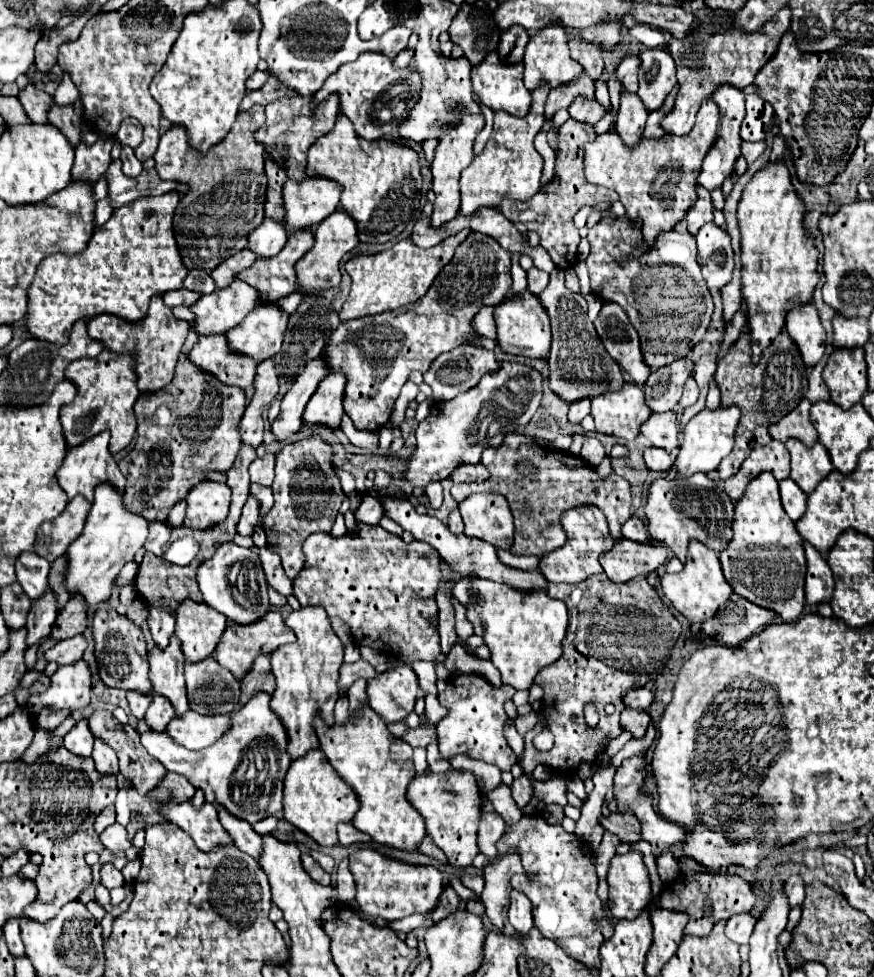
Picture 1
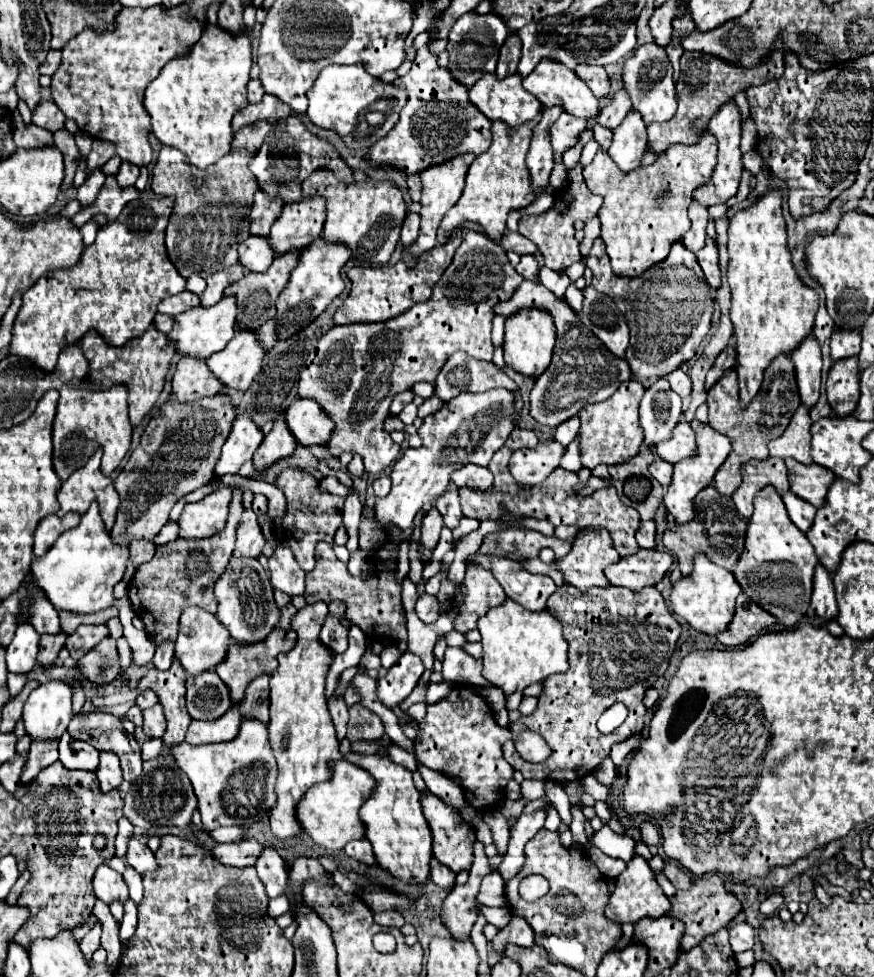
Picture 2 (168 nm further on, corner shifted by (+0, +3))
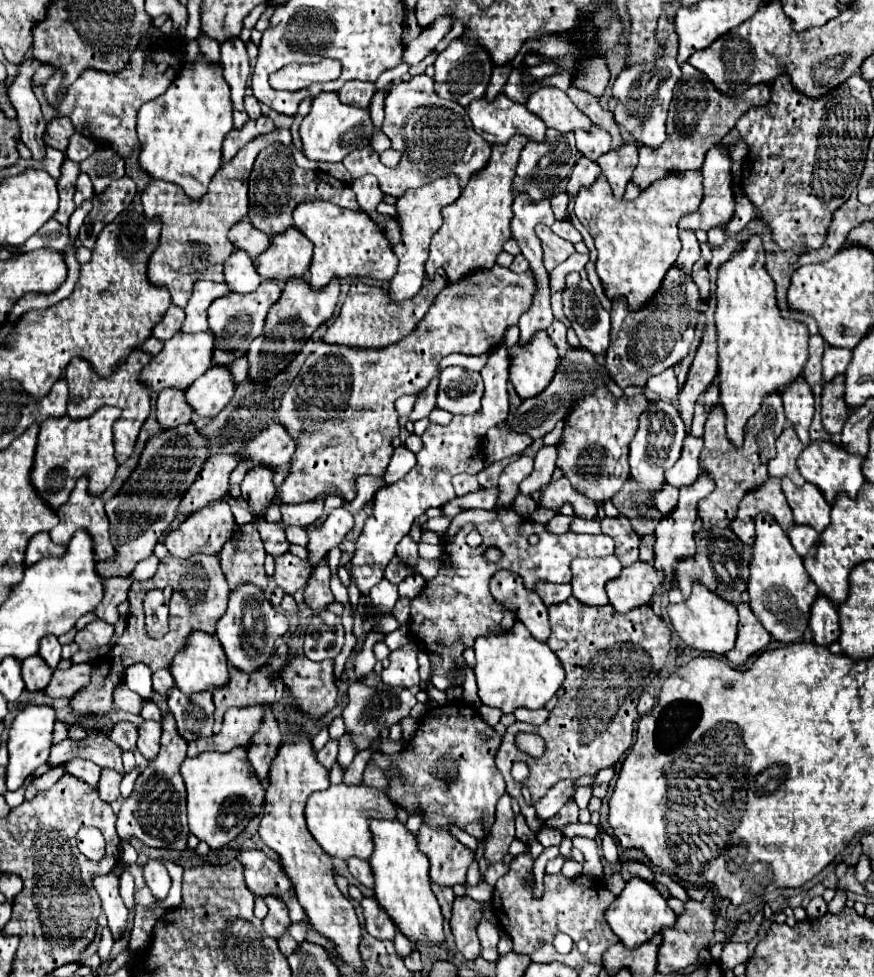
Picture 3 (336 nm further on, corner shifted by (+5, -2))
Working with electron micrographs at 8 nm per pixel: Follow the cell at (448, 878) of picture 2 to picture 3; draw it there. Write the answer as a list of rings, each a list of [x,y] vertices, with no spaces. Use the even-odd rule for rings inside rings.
[[[433,883],[433,893],[435,893],[435,897],[437,897],[437,901],[439,901],[439,905],[441,905],[441,913],[443,913],[443,917],[445,919],[449,919],[451,917],[451,907],[453,907],[453,891],[451,891],[451,887],[437,887],[435,883]]]

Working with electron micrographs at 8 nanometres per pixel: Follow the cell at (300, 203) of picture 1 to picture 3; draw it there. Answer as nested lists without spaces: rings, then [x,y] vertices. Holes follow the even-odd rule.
[[[289,227],[271,239],[269,249],[255,259],[255,267],[261,277],[285,283],[291,277],[303,277],[307,273],[311,255],[313,243],[297,227]]]

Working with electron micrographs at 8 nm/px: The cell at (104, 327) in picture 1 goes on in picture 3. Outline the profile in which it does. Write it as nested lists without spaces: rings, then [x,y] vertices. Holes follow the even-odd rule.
[[[133,349],[127,357],[127,361],[109,377],[101,377],[97,375],[97,371],[93,369],[93,365],[81,357],[73,359],[67,365],[65,371],[65,379],[69,385],[69,403],[67,403],[67,415],[73,419],[79,417],[89,417],[93,411],[97,411],[103,405],[115,405],[123,409],[123,425],[121,425],[121,441],[115,441],[115,457],[119,463],[123,463],[131,453],[133,453],[133,445],[135,439],[139,435],[139,429],[143,425],[143,421],[149,417],[151,413],[151,391],[145,383],[139,381],[139,375],[145,367],[145,363],[149,363],[153,355],[143,351],[143,349]]]

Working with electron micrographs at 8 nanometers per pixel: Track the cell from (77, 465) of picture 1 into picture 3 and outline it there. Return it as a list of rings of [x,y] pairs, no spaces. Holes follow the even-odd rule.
[[[83,475],[83,479],[77,479],[77,485],[71,491],[65,507],[57,509],[59,525],[51,531],[51,539],[55,543],[67,545],[77,529],[87,529],[95,539],[95,559],[113,559],[115,549],[109,537],[109,519],[105,515],[103,499],[89,495],[87,485],[87,475]]]

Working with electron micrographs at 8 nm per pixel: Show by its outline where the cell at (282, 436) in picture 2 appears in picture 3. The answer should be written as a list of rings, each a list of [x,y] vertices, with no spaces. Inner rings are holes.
[[[255,467],[249,471],[241,483],[241,495],[249,499],[249,509],[255,517],[265,515],[265,507],[275,497],[277,489],[273,485],[273,467]]]

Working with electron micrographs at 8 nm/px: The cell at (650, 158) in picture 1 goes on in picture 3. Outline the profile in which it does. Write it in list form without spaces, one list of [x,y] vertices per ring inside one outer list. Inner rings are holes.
[[[671,171],[669,175],[665,175],[665,179],[659,179],[657,183],[651,183],[633,201],[627,201],[627,199],[617,201],[617,199],[613,199],[613,191],[609,187],[609,181],[603,175],[599,175],[593,185],[583,187],[577,193],[575,215],[595,239],[597,275],[601,277],[601,281],[605,285],[605,295],[609,299],[625,297],[631,309],[639,309],[641,305],[645,305],[653,297],[653,291],[659,289],[667,269],[675,263],[677,253],[681,251],[677,223],[679,223],[679,219],[683,215],[695,211],[699,207],[701,199],[703,199],[701,171],[683,171],[681,175],[677,175],[677,171]]]

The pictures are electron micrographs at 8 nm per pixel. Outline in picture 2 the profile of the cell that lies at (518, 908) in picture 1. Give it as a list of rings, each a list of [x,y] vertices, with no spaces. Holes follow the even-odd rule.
[[[512,918],[510,924],[506,928],[502,928],[494,940],[492,940],[492,948],[504,956],[506,946],[508,944],[516,944],[516,946],[526,946],[530,948],[534,944],[534,932],[530,930],[530,926],[526,926],[526,922],[522,922],[520,918]]]

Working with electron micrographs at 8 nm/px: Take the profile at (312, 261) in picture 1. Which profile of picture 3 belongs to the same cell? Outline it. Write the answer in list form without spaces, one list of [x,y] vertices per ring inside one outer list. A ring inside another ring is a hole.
[[[305,277],[289,279],[277,303],[269,309],[263,335],[259,335],[249,347],[251,363],[259,361],[259,353],[277,353],[277,355],[279,353],[299,353],[305,341],[311,337],[311,333],[333,315],[337,299],[339,299],[339,279],[333,279],[333,283],[329,283],[329,287],[323,287],[321,291],[315,291],[313,287],[309,287]]]

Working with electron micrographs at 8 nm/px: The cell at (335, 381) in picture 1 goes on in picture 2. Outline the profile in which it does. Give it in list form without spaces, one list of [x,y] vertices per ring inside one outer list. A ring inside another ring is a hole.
[[[308,398],[290,404],[284,412],[284,420],[300,446],[324,446],[326,438],[330,438],[330,430],[334,430],[334,422]]]

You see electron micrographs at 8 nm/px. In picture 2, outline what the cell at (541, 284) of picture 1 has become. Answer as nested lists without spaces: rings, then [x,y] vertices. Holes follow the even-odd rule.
[[[526,254],[526,256],[522,256],[522,260],[518,262],[516,270],[518,270],[518,274],[522,274],[526,280],[534,280],[536,274],[538,274],[538,264],[534,262],[534,256]]]

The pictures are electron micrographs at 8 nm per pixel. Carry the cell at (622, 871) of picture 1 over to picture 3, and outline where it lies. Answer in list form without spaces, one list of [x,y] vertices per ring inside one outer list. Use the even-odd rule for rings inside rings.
[[[631,877],[625,883],[625,889],[621,891],[621,895],[615,897],[615,901],[605,911],[605,919],[609,927],[627,947],[637,947],[649,941],[663,927],[671,927],[675,923],[675,917],[677,915],[667,907],[667,901],[661,897],[661,893],[641,877]]]

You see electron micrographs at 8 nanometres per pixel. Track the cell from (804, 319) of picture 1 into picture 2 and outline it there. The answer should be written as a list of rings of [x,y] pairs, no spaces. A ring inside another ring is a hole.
[[[814,336],[806,338],[806,342],[802,342],[802,346],[798,346],[794,356],[790,358],[794,362],[800,400],[804,406],[808,406],[808,410],[812,410],[820,398],[820,368],[822,368],[822,354],[816,338]]]

